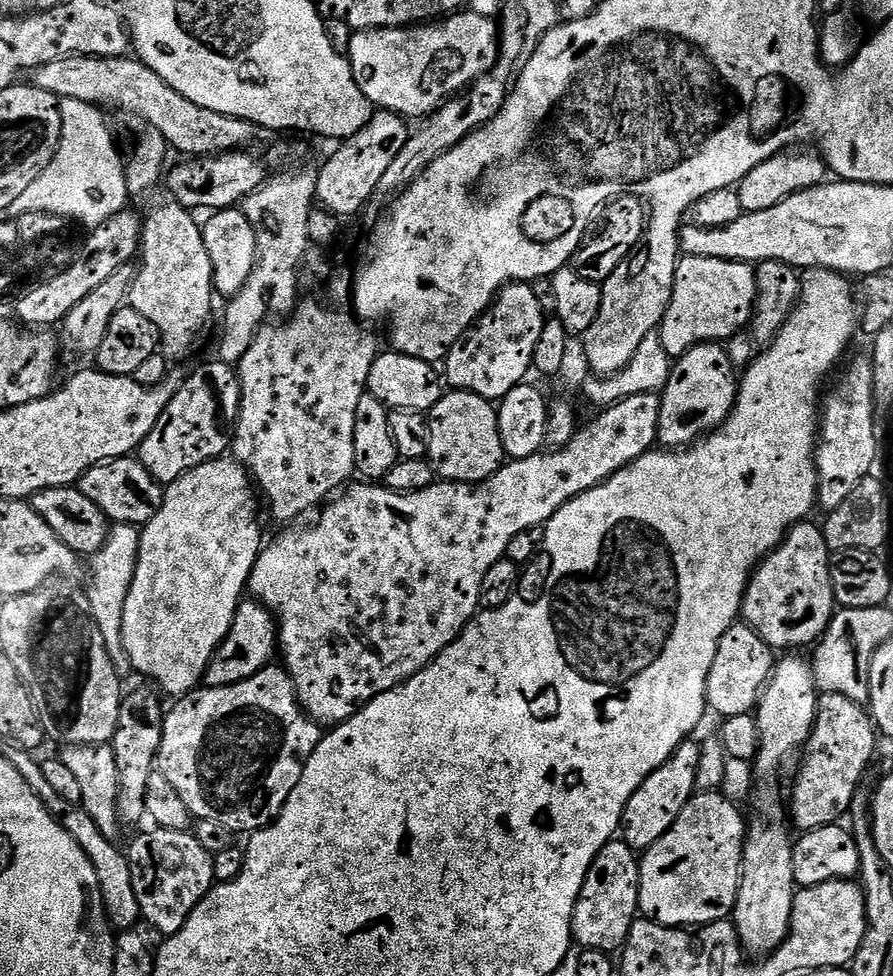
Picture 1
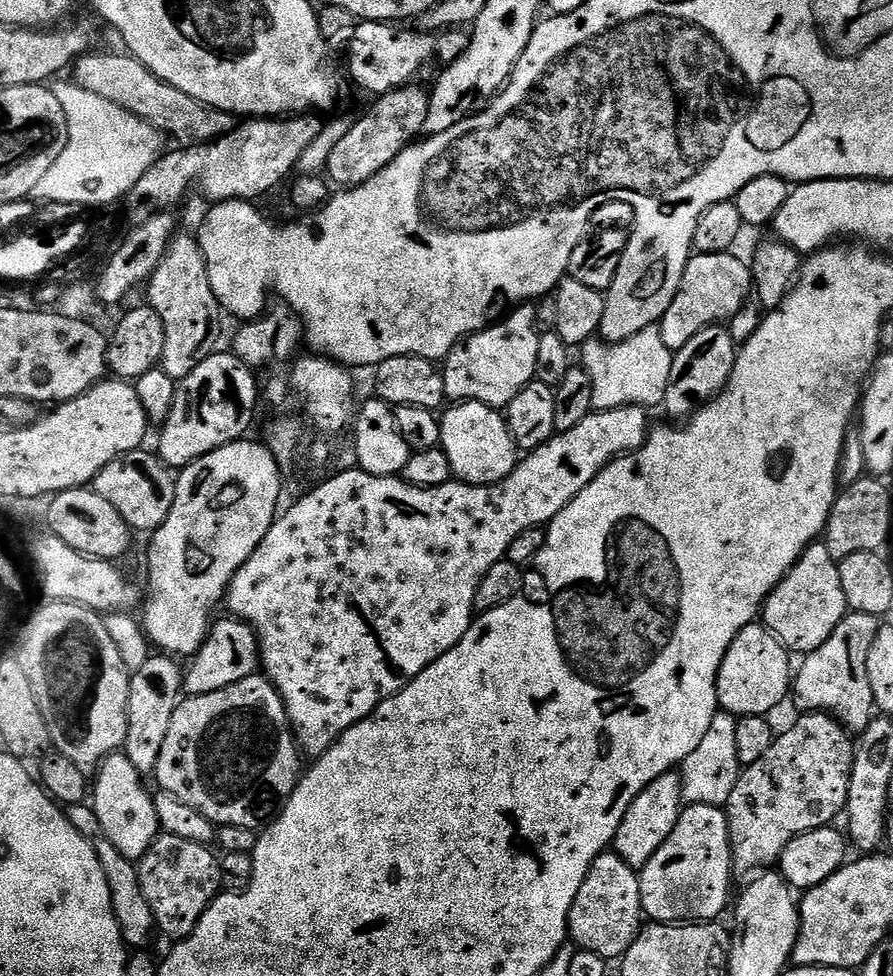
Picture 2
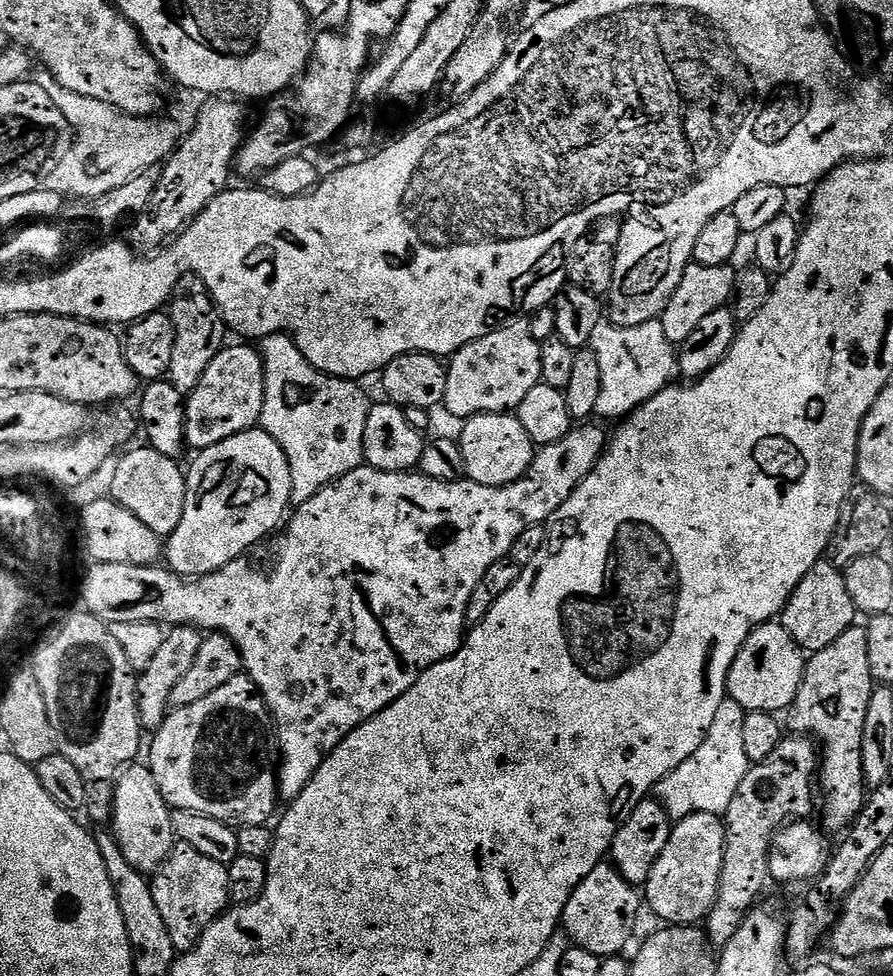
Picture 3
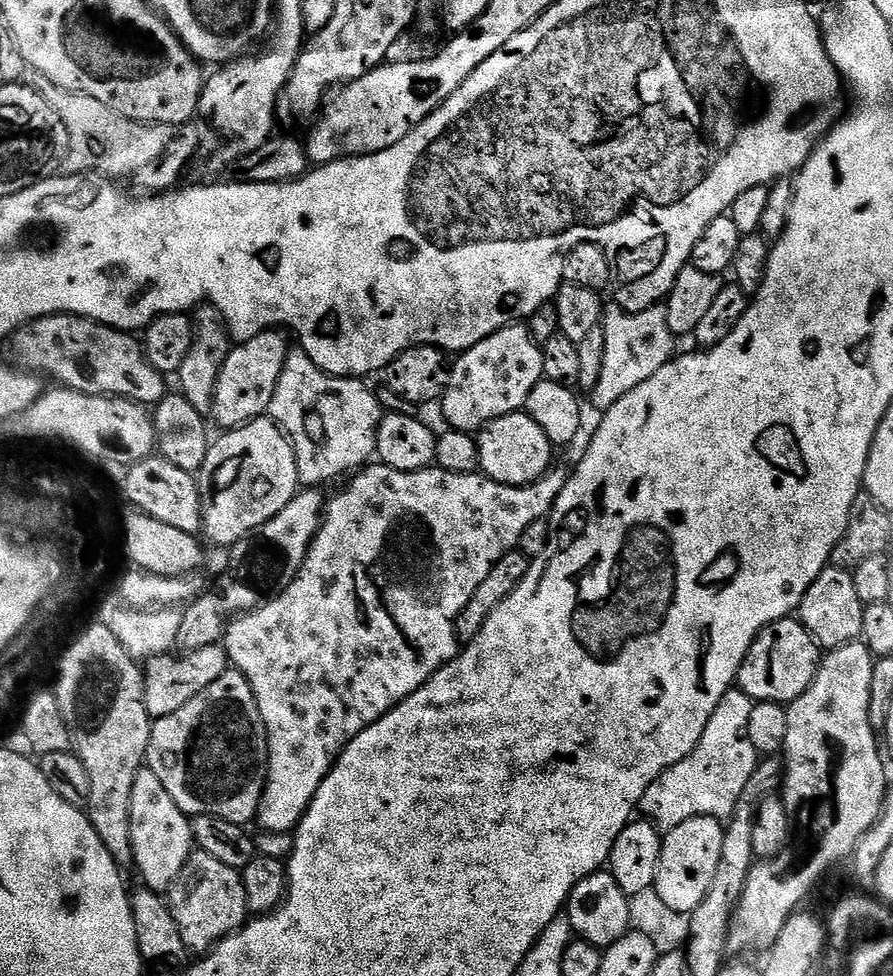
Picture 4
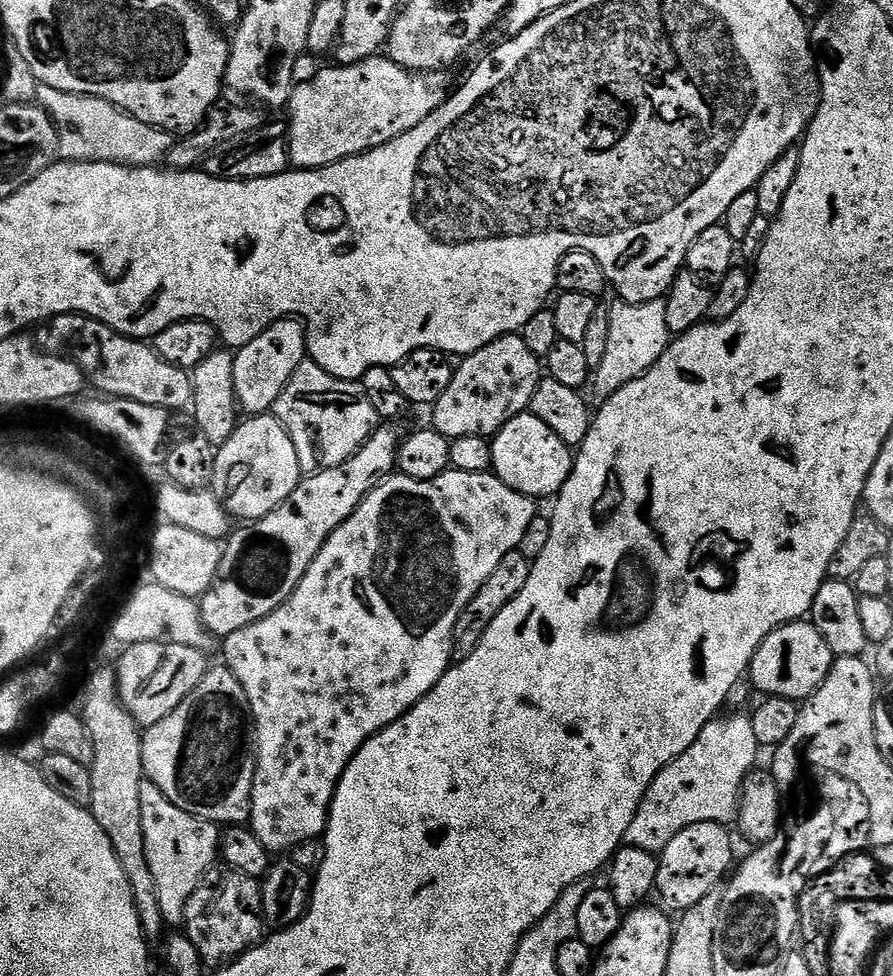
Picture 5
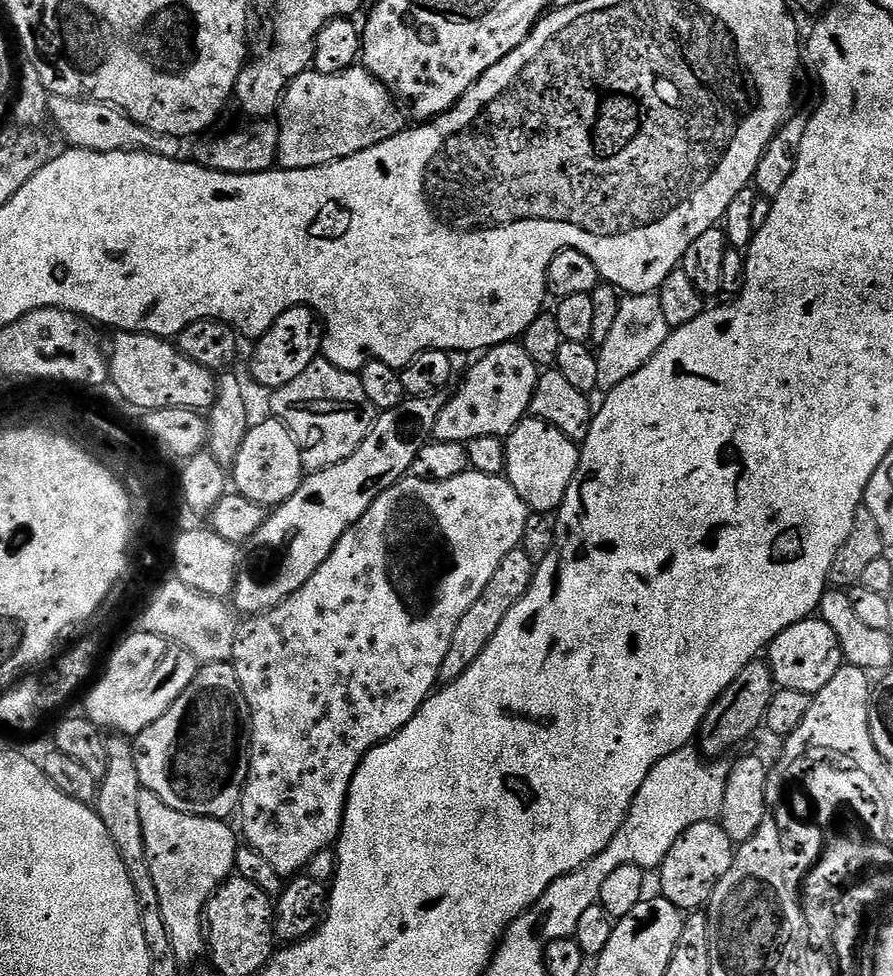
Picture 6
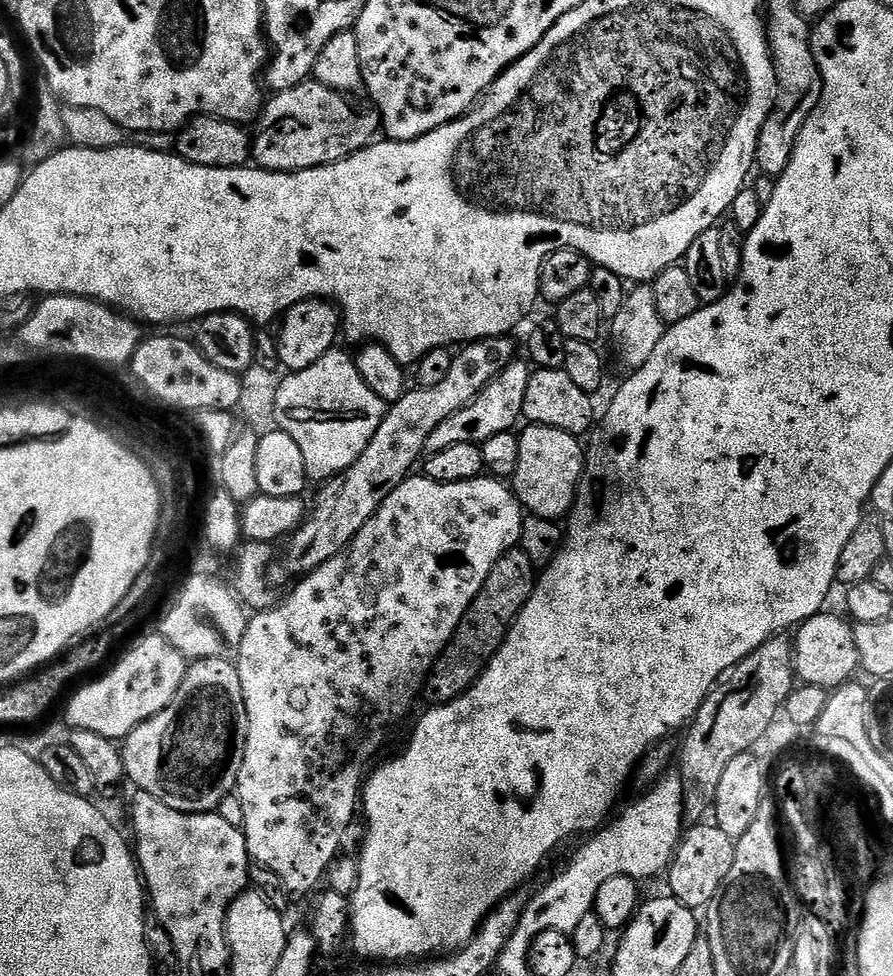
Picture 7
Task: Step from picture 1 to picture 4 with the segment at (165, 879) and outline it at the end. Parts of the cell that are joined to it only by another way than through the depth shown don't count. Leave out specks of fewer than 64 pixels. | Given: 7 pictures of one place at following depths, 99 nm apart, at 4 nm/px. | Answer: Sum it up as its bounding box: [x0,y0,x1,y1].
[166,850,250,954]

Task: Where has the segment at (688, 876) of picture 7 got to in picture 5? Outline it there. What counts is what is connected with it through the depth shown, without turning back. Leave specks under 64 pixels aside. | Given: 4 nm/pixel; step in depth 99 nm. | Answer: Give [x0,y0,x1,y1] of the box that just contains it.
[656,822,733,914]

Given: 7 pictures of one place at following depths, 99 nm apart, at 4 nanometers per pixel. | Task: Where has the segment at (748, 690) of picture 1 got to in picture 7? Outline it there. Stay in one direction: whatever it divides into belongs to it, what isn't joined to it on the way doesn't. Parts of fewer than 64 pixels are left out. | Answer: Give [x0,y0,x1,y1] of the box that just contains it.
[792,610,860,690]

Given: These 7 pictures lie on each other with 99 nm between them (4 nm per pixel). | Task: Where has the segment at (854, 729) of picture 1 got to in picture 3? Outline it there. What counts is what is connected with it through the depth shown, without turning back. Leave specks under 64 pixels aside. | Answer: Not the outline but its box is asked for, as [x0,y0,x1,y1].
[706,734,818,946]

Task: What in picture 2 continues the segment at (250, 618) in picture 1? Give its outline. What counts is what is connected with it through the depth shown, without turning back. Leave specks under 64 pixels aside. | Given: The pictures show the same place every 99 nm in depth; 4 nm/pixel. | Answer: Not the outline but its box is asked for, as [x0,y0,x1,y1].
[184,618,260,696]

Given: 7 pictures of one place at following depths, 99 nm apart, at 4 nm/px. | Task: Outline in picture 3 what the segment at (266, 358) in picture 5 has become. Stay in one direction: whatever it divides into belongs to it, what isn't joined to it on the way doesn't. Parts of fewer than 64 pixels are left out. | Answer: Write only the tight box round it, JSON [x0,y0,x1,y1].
[185,342,264,450]

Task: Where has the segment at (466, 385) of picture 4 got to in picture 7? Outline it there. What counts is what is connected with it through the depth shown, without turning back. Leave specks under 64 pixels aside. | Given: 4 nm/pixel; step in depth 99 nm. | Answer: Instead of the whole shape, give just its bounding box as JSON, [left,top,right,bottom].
[424,359,532,453]

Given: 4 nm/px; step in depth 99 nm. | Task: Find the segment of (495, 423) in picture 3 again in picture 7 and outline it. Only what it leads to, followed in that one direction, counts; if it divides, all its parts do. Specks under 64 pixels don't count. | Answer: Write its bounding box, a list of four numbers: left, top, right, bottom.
[510,424,585,521]

